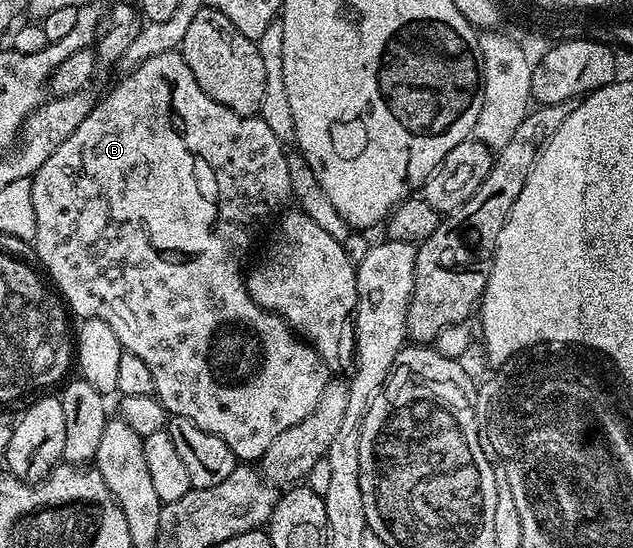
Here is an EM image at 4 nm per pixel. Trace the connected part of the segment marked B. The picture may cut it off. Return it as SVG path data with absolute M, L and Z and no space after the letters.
M178 51L156 53L156 57L148 57L148 61L127 70L125 74L103 99L99 98L95 102L88 117L76 125L76 133L72 133L72 137L68 137L68 141L64 141L64 145L60 145L60 149L48 157L48 161L44 161L44 165L40 165L38 172L30 179L32 205L36 208L36 237L32 244L37 251L37 262L46 266L47 273L54 278L53 286L60 292L65 306L73 314L75 311L79 320L104 321L104 325L116 333L122 350L136 353L136 357L148 365L148 370L152 372L154 395L170 415L188 417L188 421L200 425L200 429L223 439L228 449L232 449L235 460L261 460L268 445L272 445L280 433L304 421L304 417L316 409L320 393L324 393L326 384L332 379L332 375L326 372L327 360L309 342L303 341L291 331L279 315L273 311L264 311L260 305L256 305L256 301L252 301L246 288L244 267L242 271L242 258L254 243L254 230L261 225L262 219L269 215L277 216L287 206L285 203L291 202L287 148L276 137L276 133L264 125L261 117L237 115L232 113L232 109L212 101L212 97L208 97L208 93L196 85L192 69L188 69L184 57Z

